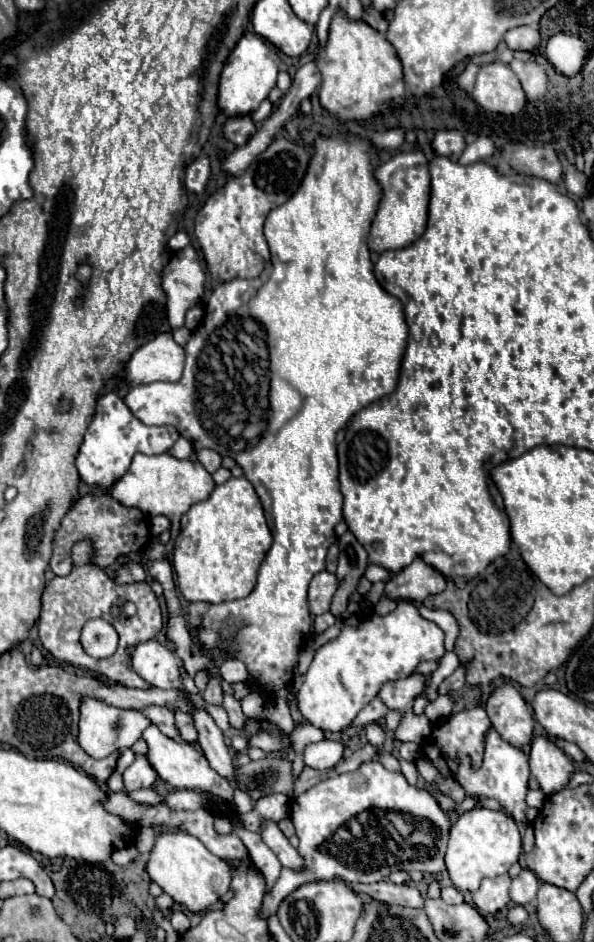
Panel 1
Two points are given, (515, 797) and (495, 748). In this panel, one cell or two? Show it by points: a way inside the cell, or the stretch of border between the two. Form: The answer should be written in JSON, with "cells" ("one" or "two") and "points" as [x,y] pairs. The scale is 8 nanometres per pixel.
{"cells":"one","points":[[510,770]]}

